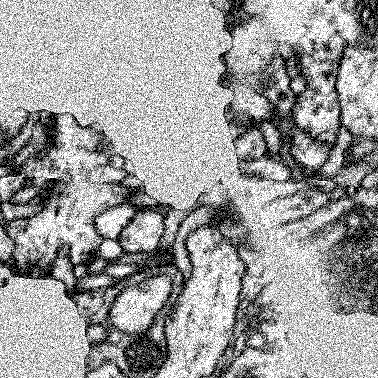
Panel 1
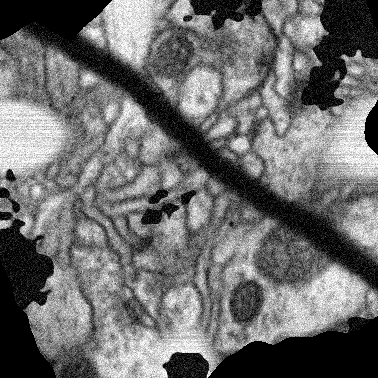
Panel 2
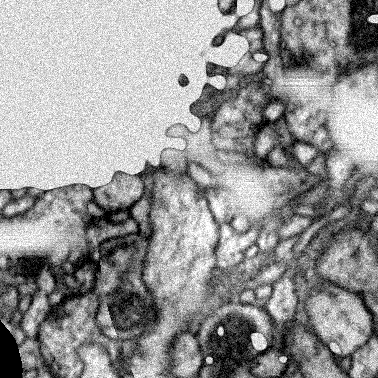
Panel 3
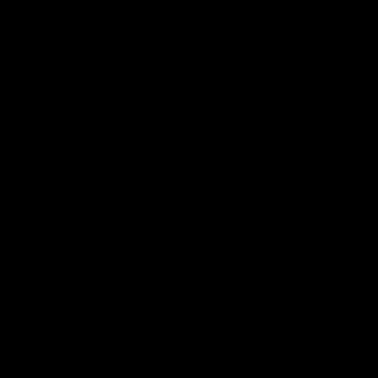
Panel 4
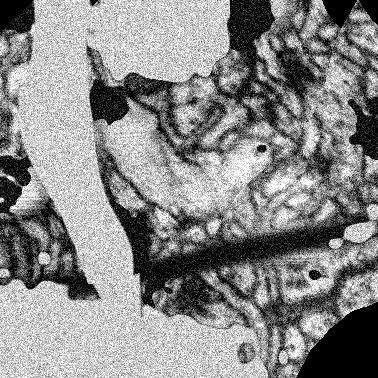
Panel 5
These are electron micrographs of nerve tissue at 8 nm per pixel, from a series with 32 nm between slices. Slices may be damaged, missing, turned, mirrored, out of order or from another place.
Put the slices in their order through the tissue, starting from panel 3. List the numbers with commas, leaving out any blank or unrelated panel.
3, 5, 2, 1

